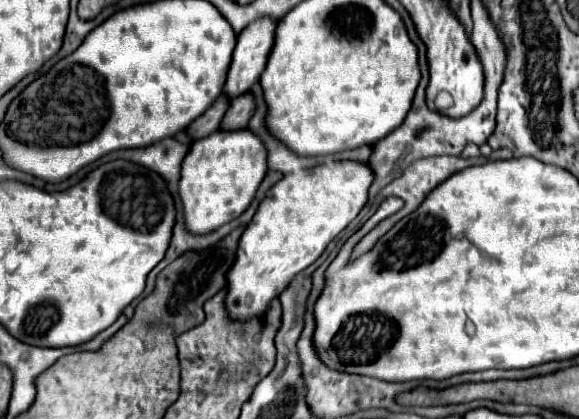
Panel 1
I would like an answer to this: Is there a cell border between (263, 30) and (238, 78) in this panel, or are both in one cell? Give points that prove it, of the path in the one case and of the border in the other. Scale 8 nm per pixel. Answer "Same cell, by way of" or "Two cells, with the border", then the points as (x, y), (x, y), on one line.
Same cell, by way of (240, 49), (235, 77)

